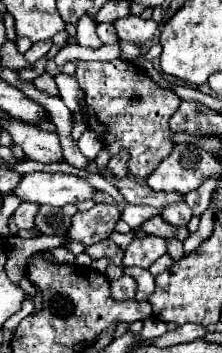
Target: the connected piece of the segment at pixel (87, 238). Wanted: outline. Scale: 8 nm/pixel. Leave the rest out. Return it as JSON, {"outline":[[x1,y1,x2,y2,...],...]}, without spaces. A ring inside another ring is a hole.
{"outline":[[96,204,94,208,86,212,76,212,72,216,68,238,84,246,92,246,112,234,118,218,120,218,120,208,110,204]]}

